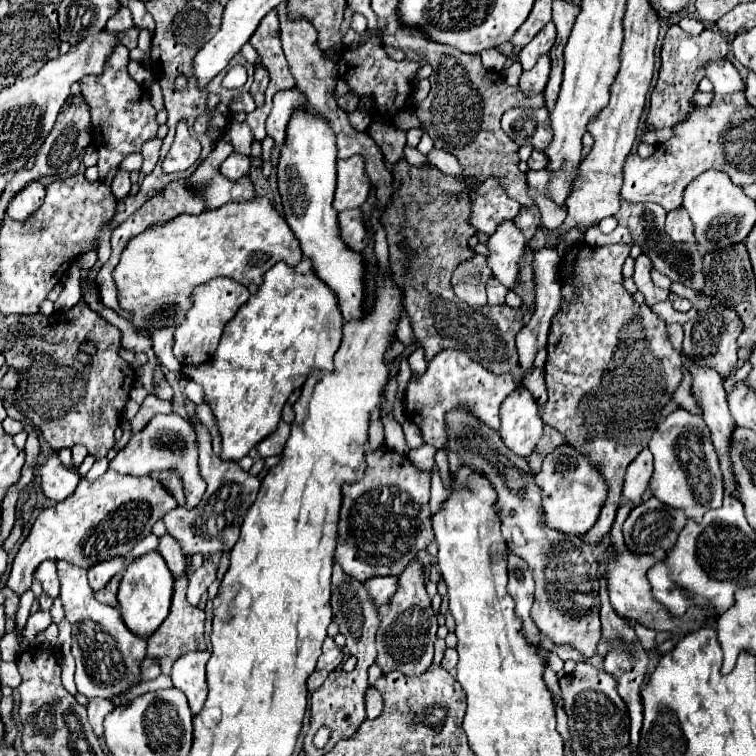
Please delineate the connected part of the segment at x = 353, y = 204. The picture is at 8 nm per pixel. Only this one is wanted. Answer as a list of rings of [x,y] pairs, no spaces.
[[[350,156],[338,160],[338,184],[334,194],[334,210],[342,212],[348,208],[358,208],[366,202],[370,192],[370,180],[364,170],[364,160],[360,156]]]

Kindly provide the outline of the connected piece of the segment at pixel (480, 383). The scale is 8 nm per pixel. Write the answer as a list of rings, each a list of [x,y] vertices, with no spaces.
[[[448,348],[448,350],[440,350],[428,362],[428,368],[424,374],[410,376],[404,392],[404,414],[410,422],[414,422],[420,428],[426,444],[434,448],[444,448],[448,442],[448,424],[446,424],[448,412],[462,408],[472,416],[476,416],[486,426],[498,430],[500,404],[514,388],[516,388],[516,382],[512,380],[510,374],[496,376],[484,370],[480,364],[472,362],[464,352]]]

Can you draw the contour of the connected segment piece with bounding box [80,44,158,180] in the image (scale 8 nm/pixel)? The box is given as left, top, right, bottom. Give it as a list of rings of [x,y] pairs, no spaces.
[[[116,44],[112,54],[104,62],[104,72],[94,76],[84,76],[80,80],[80,88],[84,94],[84,100],[90,106],[90,116],[92,116],[92,136],[94,144],[98,144],[98,168],[100,168],[100,178],[120,166],[120,160],[124,160],[128,154],[140,152],[143,144],[154,138],[158,131],[156,122],[156,110],[150,103],[150,94],[145,86],[140,86],[134,82],[128,72],[128,48],[122,44]]]

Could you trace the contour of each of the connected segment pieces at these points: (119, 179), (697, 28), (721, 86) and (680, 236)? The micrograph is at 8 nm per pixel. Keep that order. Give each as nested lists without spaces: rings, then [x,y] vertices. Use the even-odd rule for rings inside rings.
[[[118,170],[116,176],[114,176],[114,182],[112,182],[112,192],[118,200],[126,198],[128,192],[130,192],[130,174],[126,170]]]
[[[682,18],[682,20],[678,22],[678,26],[680,26],[684,32],[688,32],[688,34],[700,34],[700,32],[704,30],[704,24],[698,22],[698,20],[694,20],[694,18]]]
[[[710,60],[706,66],[706,78],[714,84],[714,94],[734,94],[744,90],[744,82],[730,60]]]
[[[676,208],[672,212],[668,212],[666,216],[666,234],[674,240],[674,242],[688,242],[688,244],[696,244],[694,238],[694,226],[688,218],[688,212],[684,208]]]

